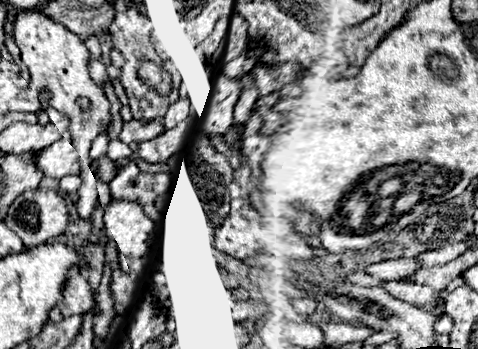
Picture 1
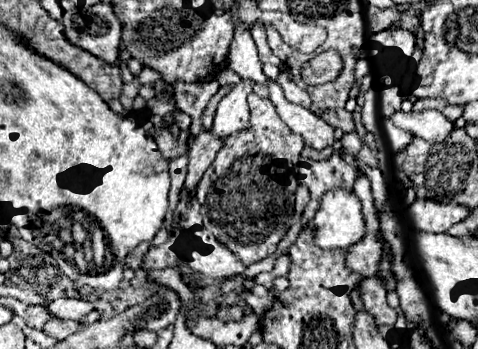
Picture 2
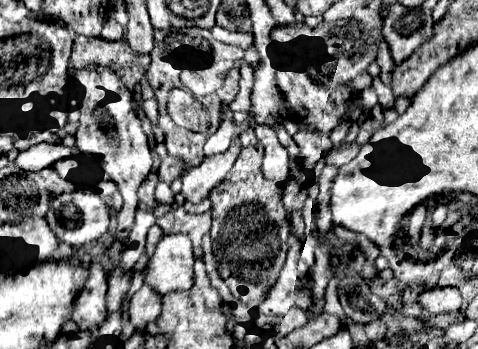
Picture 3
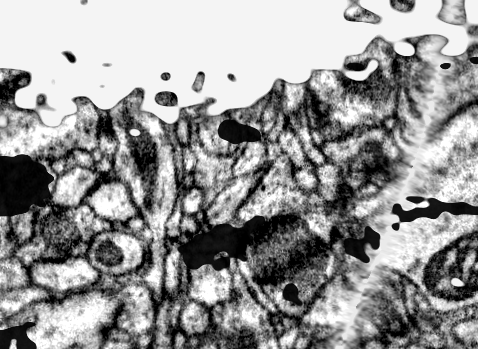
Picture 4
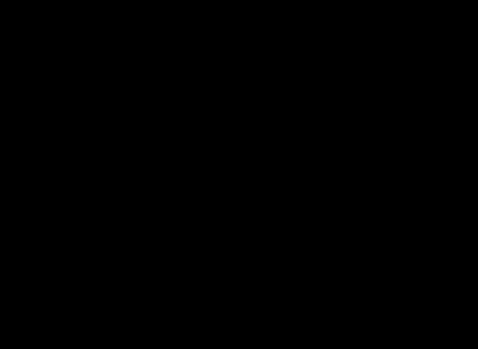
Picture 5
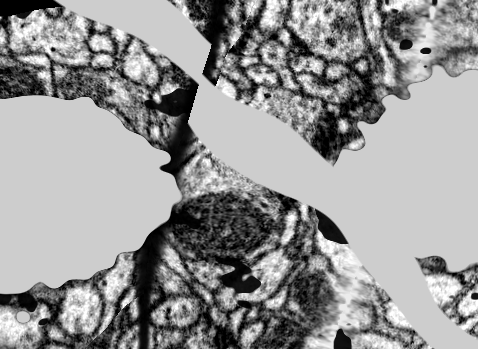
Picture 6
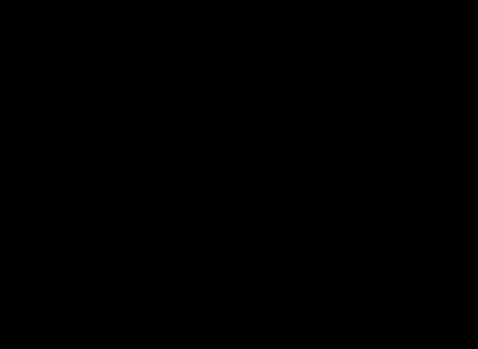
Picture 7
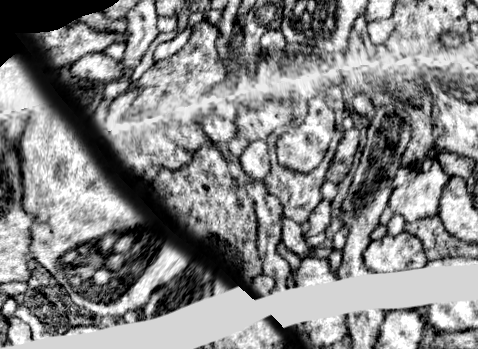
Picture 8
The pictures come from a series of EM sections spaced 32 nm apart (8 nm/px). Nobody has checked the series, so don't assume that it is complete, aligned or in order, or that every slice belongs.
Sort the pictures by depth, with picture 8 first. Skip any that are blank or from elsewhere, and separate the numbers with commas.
8, 6, 4, 3, 2, 1

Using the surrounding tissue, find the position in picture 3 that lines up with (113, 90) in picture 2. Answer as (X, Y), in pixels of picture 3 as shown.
(400, 92)

